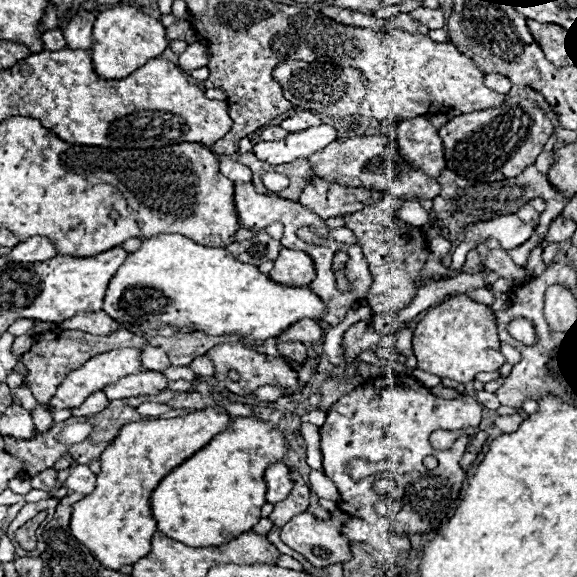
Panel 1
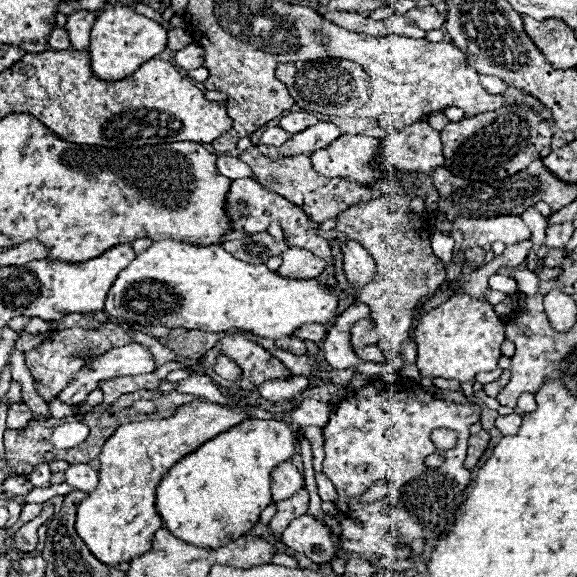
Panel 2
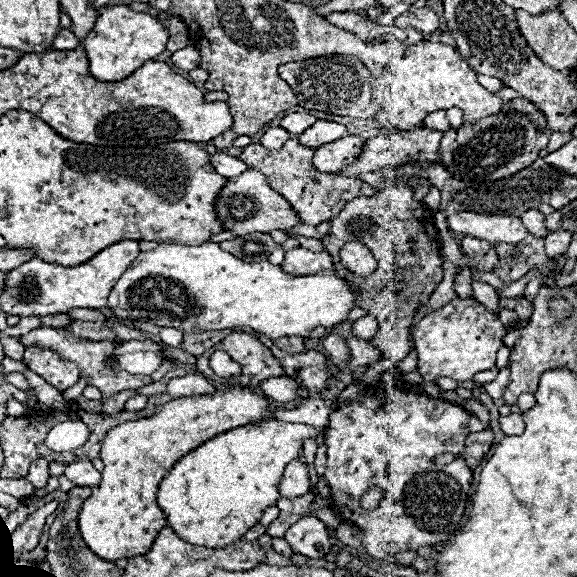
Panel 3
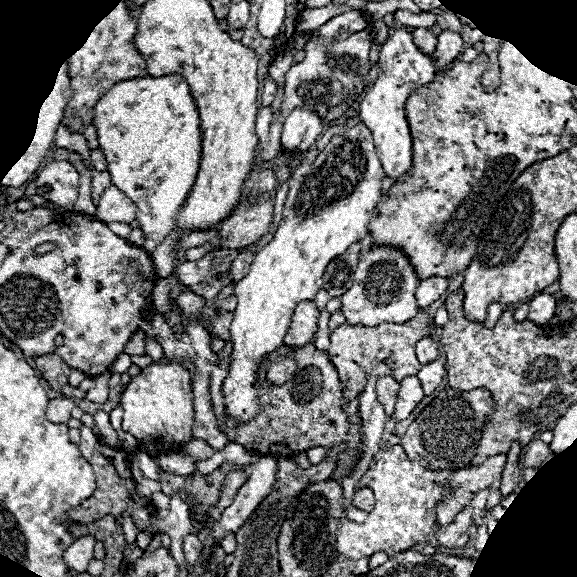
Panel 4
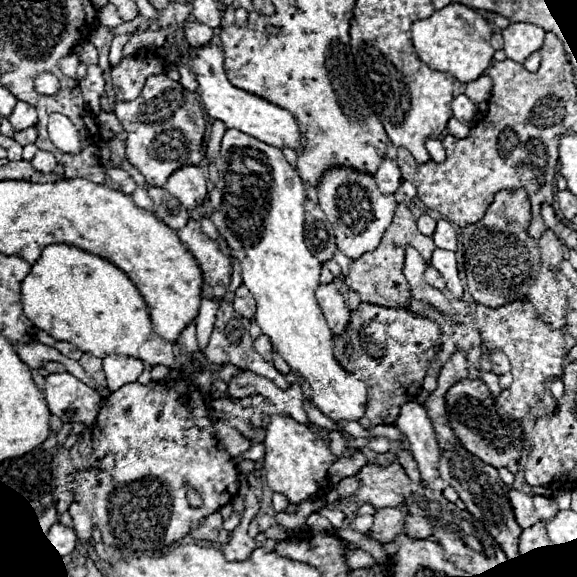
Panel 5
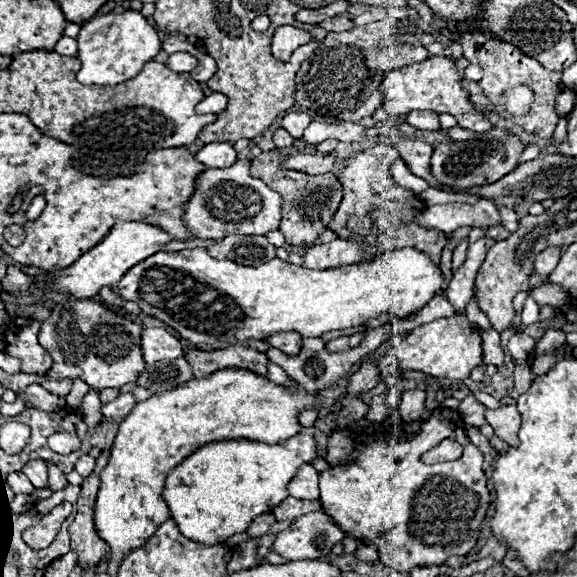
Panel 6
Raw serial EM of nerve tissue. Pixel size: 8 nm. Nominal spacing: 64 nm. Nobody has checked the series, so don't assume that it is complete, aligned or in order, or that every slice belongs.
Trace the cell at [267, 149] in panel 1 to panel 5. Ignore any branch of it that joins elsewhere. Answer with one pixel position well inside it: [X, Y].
[444, 262]

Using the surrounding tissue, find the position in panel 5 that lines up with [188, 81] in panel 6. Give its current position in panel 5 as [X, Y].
[444, 117]

